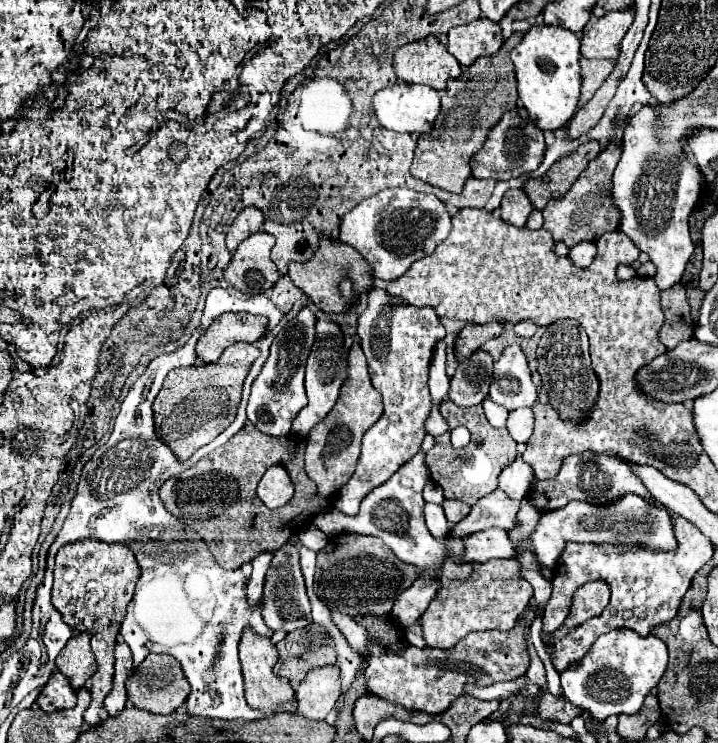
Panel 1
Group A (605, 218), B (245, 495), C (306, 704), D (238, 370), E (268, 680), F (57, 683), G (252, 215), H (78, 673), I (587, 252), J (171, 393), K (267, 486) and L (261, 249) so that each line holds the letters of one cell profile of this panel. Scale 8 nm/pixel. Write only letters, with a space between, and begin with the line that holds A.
A
B
C
D J
E
F
G
H
I
K
L

